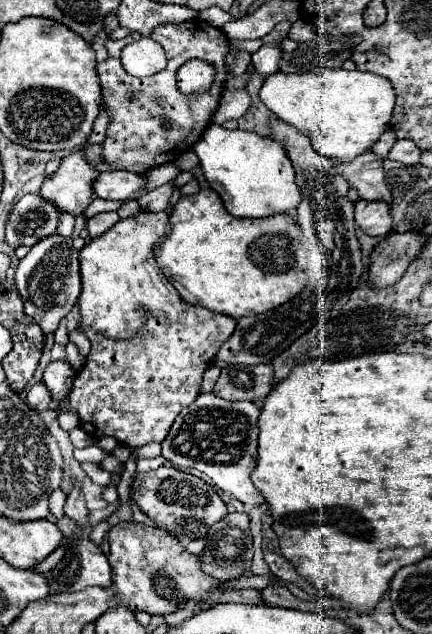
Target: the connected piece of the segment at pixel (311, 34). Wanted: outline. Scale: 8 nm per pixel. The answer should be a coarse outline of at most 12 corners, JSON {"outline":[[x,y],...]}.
{"outline":[[300,19],[292,23],[288,37],[304,43],[316,37],[310,23]]}

